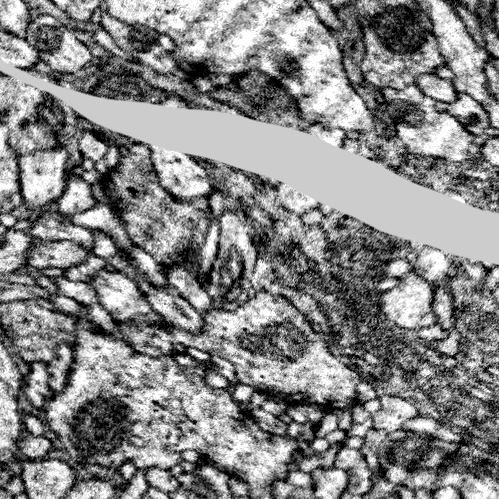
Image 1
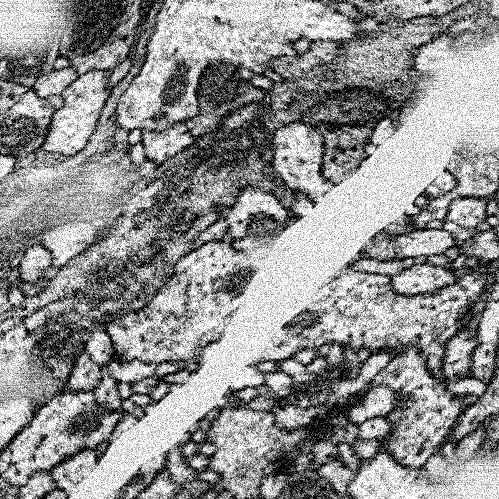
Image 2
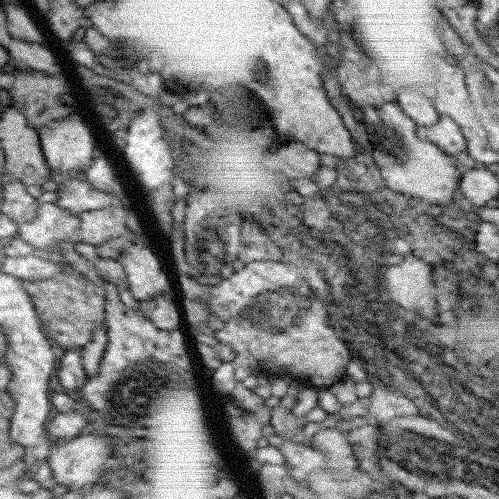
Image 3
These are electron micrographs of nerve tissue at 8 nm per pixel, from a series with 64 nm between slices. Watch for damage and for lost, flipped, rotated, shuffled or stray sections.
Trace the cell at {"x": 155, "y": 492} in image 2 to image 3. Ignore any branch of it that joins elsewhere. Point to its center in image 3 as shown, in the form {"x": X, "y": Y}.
{"x": 302, "y": 460}

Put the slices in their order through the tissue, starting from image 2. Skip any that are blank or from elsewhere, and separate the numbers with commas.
2, 1, 3

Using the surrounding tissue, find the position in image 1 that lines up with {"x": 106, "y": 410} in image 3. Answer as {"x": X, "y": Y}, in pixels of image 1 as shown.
{"x": 69, "y": 438}

